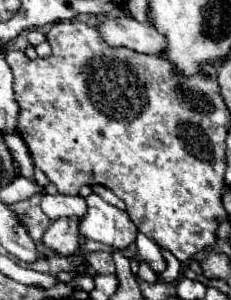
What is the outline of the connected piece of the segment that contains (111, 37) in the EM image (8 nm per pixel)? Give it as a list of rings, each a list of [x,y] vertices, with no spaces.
[[[129,16],[107,18],[97,26],[97,32],[111,48],[129,48],[143,54],[157,54],[165,46],[165,38],[149,26],[149,22],[137,22]]]

